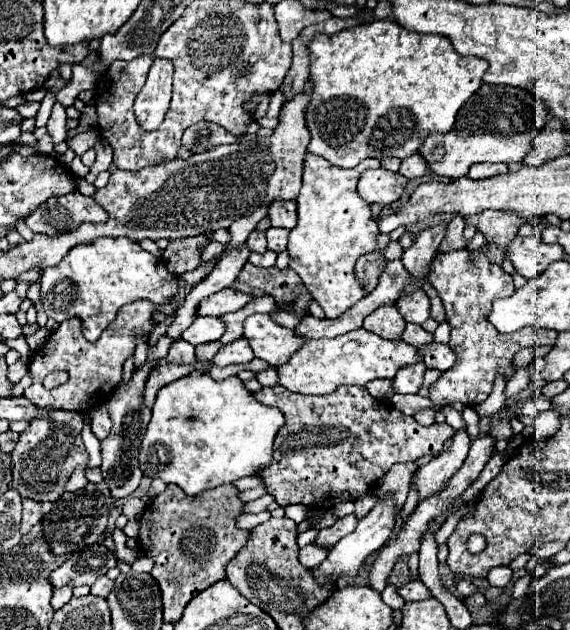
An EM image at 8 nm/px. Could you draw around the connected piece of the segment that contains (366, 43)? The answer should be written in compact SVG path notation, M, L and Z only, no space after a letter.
M389 19L343 29L331 37L317 35L307 49L311 61L309 83L313 85L313 95L305 107L305 123L311 133L307 151L345 169L367 157L405 159L419 151L429 133L449 133L457 111L481 87L481 77L487 71L485 59L459 55L449 39L405 31Z

